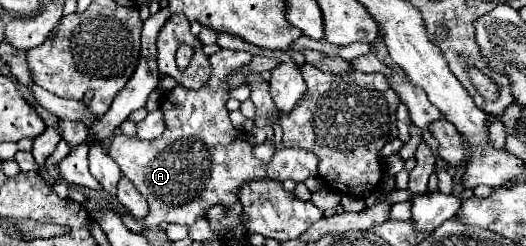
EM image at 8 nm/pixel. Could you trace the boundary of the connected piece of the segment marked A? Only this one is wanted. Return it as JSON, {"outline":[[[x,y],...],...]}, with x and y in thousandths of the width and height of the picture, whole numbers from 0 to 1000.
{"outline":[[[414,203],[411,220],[399,228],[399,276],[403,276],[403,309],[399,325],[380,358],[380,366],[361,366],[350,358],[346,341],[335,341],[335,358],[319,366],[308,390],[308,455],[312,455],[312,504],[316,528],[304,561],[293,569],[262,569],[259,553],[236,553],[236,545],[221,545],[205,593],[205,626],[209,642],[228,675],[228,699],[236,724],[243,724],[259,772],[281,805],[285,829],[285,870],[281,870],[281,902],[327,902],[327,911],[354,911],[365,919],[373,894],[392,886],[392,854],[399,837],[422,837],[430,854],[430,886],[422,886],[422,902],[430,902],[430,919],[456,919],[464,911],[460,886],[460,821],[452,805],[452,772],[475,740],[475,732],[559,732],[578,740],[589,715],[605,715],[605,642],[597,642],[597,626],[570,610],[570,602],[536,602],[521,618],[517,659],[498,667],[483,642],[479,626],[479,585],[468,577],[468,553],[449,528],[437,504],[433,480],[433,447],[430,447],[430,374],[437,366],[426,325],[430,309],[464,268],[468,252],[475,252],[475,220],[471,211],[449,211],[449,203]]]}

